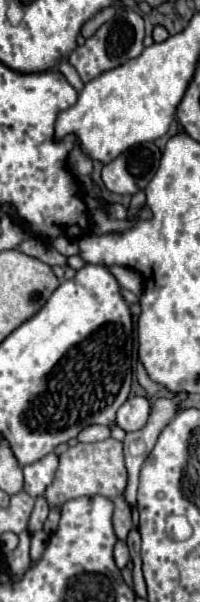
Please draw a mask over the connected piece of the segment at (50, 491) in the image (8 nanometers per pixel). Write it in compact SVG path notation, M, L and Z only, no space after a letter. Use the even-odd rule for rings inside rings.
M104 439L98 443L78 443L60 455L60 465L54 475L52 485L46 489L46 501L50 509L62 507L66 501L84 497L84 495L104 495L114 503L114 533L118 539L126 539L128 531L132 529L130 509L122 499L122 491L126 487L126 467L122 455L122 443L116 439Z

